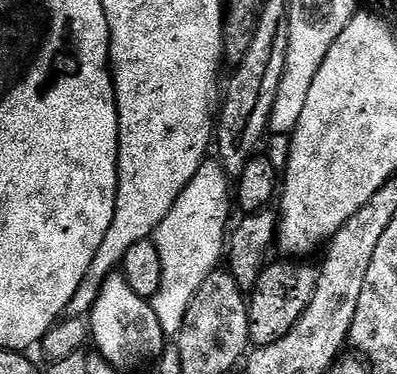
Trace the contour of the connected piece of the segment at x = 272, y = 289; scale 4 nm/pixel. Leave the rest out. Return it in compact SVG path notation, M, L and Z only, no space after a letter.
M285 260L289 262L270 261L259 280L253 285L248 295L249 304L249 340L254 347L275 344L275 340L283 340L291 328L307 312L307 304L311 304L313 287L317 285L318 267L308 266L305 260Z

